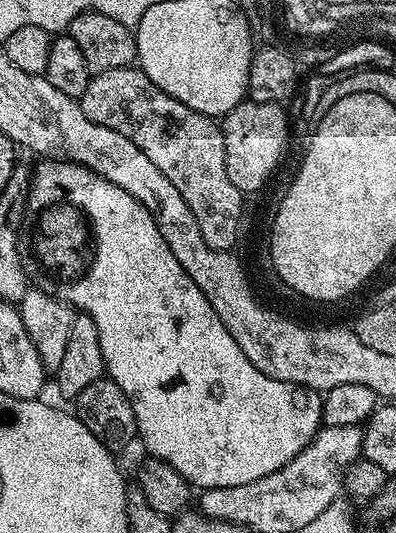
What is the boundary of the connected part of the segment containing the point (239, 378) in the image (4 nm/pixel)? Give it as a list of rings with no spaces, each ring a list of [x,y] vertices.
[[[48,158],[46,161],[39,161],[39,164],[37,165],[34,164],[33,174],[31,176],[31,187],[27,190],[25,227],[26,230],[27,227],[31,230],[31,251],[35,254],[30,255],[30,253],[27,253],[24,254],[23,257],[23,265],[27,268],[30,282],[34,284],[38,290],[47,291],[50,295],[54,295],[55,298],[62,299],[64,303],[70,303],[76,312],[93,317],[93,321],[97,321],[97,331],[101,333],[101,353],[103,354],[103,365],[106,374],[114,383],[121,385],[125,397],[129,397],[129,405],[133,405],[133,413],[135,414],[135,430],[141,443],[143,439],[144,445],[147,446],[146,454],[148,456],[165,461],[169,465],[173,465],[173,469],[177,469],[177,473],[181,473],[181,477],[185,477],[192,488],[206,489],[209,487],[228,487],[229,485],[249,485],[249,481],[257,481],[261,477],[265,477],[269,473],[281,469],[286,463],[293,461],[293,457],[297,457],[297,453],[301,453],[301,449],[305,449],[311,444],[312,439],[314,439],[323,423],[323,401],[320,392],[313,391],[310,387],[299,387],[295,383],[277,381],[273,377],[261,373],[261,369],[254,367],[249,361],[249,357],[245,357],[245,353],[241,353],[241,345],[237,345],[237,341],[233,341],[229,329],[225,329],[221,317],[217,317],[217,313],[213,309],[211,302],[205,297],[205,293],[201,293],[201,289],[197,289],[193,277],[189,277],[189,273],[185,273],[185,269],[181,269],[181,261],[177,261],[177,257],[173,257],[169,245],[165,245],[165,237],[161,237],[161,229],[157,229],[157,225],[153,221],[149,209],[145,209],[145,205],[141,205],[141,201],[137,201],[137,197],[131,197],[129,193],[125,193],[125,189],[121,189],[117,185],[105,181],[97,173],[93,173],[88,167],[83,167],[80,163],[69,163]]]

